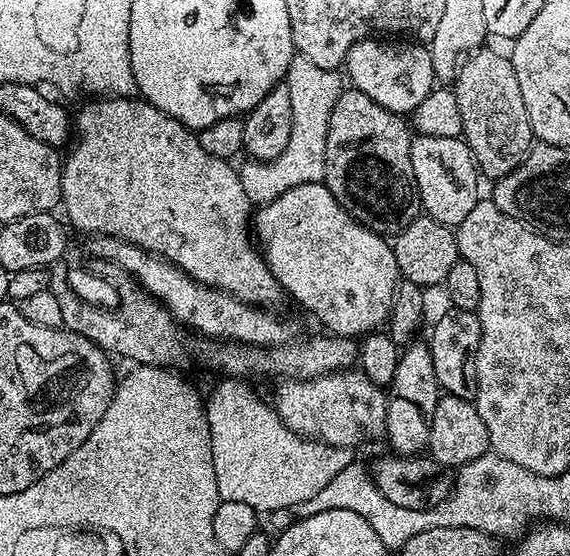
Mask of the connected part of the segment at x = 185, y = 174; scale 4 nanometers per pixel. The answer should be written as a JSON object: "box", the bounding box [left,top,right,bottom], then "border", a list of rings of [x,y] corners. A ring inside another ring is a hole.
{"box":[60,97,286,309],"border":[[[96,97],[85,103],[88,104],[80,112],[75,112],[74,115],[74,127],[78,132],[75,136],[75,139],[77,138],[76,144],[74,144],[74,139],[71,146],[67,148],[67,151],[69,150],[68,156],[66,154],[63,156],[60,168],[60,198],[62,211],[68,214],[69,220],[67,219],[67,222],[69,224],[72,222],[78,230],[85,231],[85,236],[88,237],[109,235],[115,239],[138,245],[143,251],[151,251],[152,254],[168,260],[175,267],[181,267],[194,281],[204,283],[207,287],[217,287],[219,291],[225,291],[238,297],[243,303],[251,303],[254,307],[265,309],[275,308],[275,303],[280,298],[285,298],[286,292],[274,277],[274,273],[270,273],[268,262],[265,261],[259,246],[254,242],[254,235],[250,230],[254,223],[254,204],[250,201],[250,197],[246,197],[246,189],[242,189],[239,170],[229,160],[219,159],[206,153],[206,149],[202,149],[200,136],[197,132],[182,125],[182,121],[174,121],[174,117],[162,113],[162,109],[150,105],[142,97],[131,99]]]}

